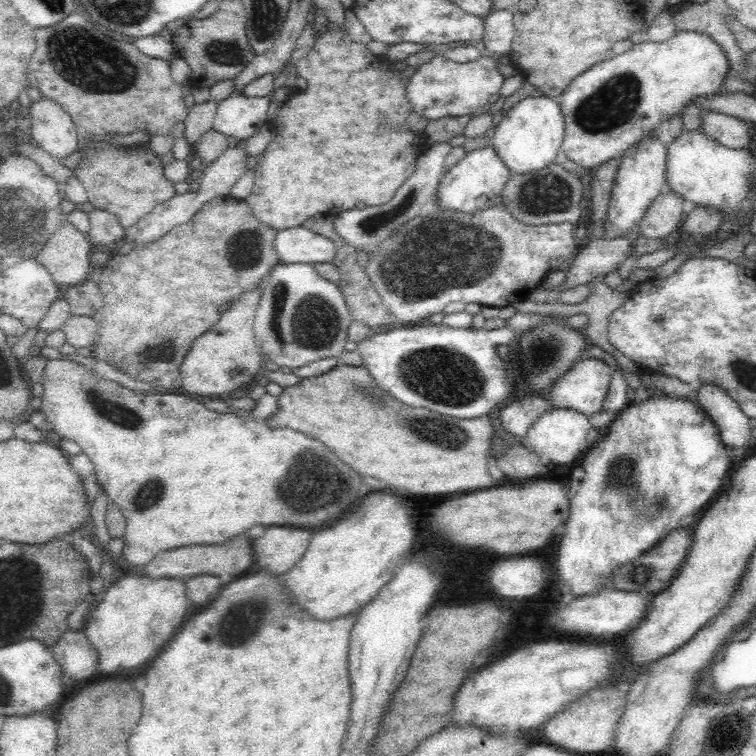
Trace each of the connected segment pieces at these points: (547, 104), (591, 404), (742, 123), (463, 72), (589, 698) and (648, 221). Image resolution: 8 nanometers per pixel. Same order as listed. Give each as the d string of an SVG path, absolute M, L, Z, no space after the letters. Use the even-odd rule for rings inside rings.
M528 96L520 100L512 110L506 112L506 118L494 126L496 132L490 140L500 162L510 170L510 174L526 174L548 168L562 150L566 122L556 98L546 96Z
M586 356L564 378L552 386L550 402L554 408L574 410L584 416L594 416L604 410L610 392L612 366Z
M704 108L698 110L698 116L700 116L700 128L696 132L700 136L732 150L744 150L752 146L754 126L748 124L746 120Z
M438 54L434 60L422 64L418 72L408 80L406 96L412 102L416 114L428 116L430 122L442 116L464 116L464 114L478 114L490 100L498 98L498 92L506 78L498 72L498 60L492 58L478 58L476 62L452 62Z
M610 684L604 688L594 688L588 694L580 696L576 702L572 702L568 708L552 716L544 728L544 738L550 744L556 744L560 748L566 748L570 752L600 752L600 750L612 750L614 748L614 732L620 724L622 714L626 712L628 702L628 686L626 684Z
M670 194L670 196L658 196L650 206L646 216L636 224L636 230L642 232L642 236L646 238L654 238L654 240L664 240L672 230L678 230L678 224L682 222L682 202L684 198L680 198L678 194Z

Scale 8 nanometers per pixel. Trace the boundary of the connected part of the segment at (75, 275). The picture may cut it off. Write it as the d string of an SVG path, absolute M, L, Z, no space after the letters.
M64 222L62 228L46 242L38 254L38 262L48 268L58 288L84 282L92 274L90 246L92 242L74 224Z

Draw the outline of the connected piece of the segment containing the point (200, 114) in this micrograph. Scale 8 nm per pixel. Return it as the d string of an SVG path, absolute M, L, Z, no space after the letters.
M206 102L206 104L196 104L190 108L188 118L186 118L186 130L184 130L184 140L188 142L192 154L194 148L198 146L200 138L208 132L214 130L214 118L216 118L216 108L220 102Z

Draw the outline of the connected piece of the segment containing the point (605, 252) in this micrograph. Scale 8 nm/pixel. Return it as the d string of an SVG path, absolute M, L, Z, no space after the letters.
M624 236L624 238L598 238L598 240L592 240L586 248L580 248L578 252L576 252L576 256L572 258L572 262L566 266L566 270L564 270L564 282L560 284L560 286L556 286L556 288L548 288L548 290L544 290L544 288L536 288L530 296L528 296L528 300L530 302L534 302L534 304L558 304L560 302L560 298L562 298L562 294L566 292L566 290L572 290L572 288L576 288L576 286L580 286L580 284L588 284L588 282L592 282L596 276L600 276L600 274L608 274L608 272L616 272L618 270L618 266L630 256L630 244L632 240L628 238L628 236Z

